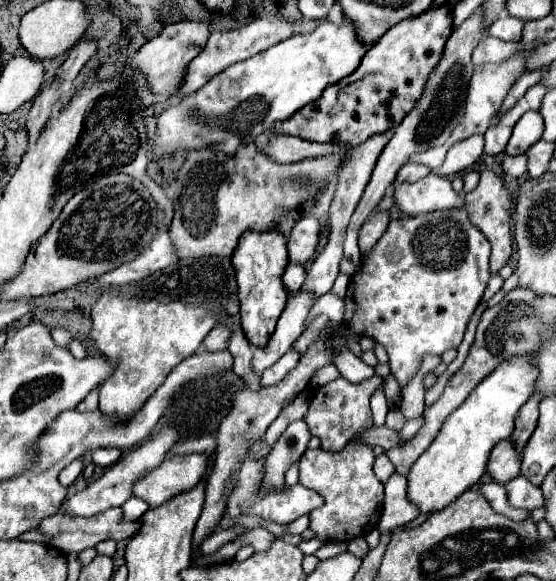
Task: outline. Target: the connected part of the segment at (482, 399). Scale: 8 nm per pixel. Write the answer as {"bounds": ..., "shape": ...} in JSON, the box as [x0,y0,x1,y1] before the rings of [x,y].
{"bounds":[408,356,540,514],"shape":[[[534,356],[508,358],[474,388],[474,392],[462,402],[460,408],[456,408],[446,418],[430,448],[416,460],[408,474],[408,496],[422,514],[446,508],[464,490],[478,484],[486,472],[486,462],[492,448],[500,440],[510,438],[520,408],[534,392],[538,372],[540,370],[536,368]]]}

